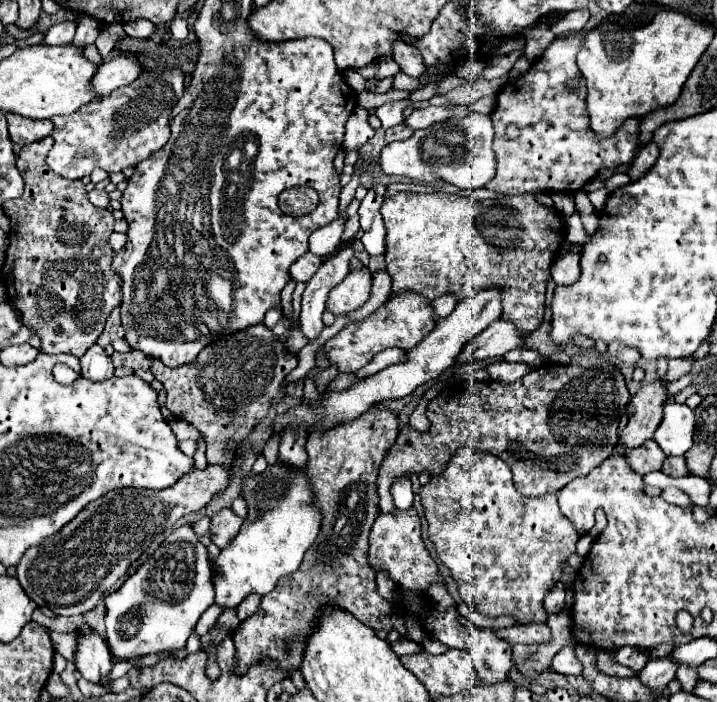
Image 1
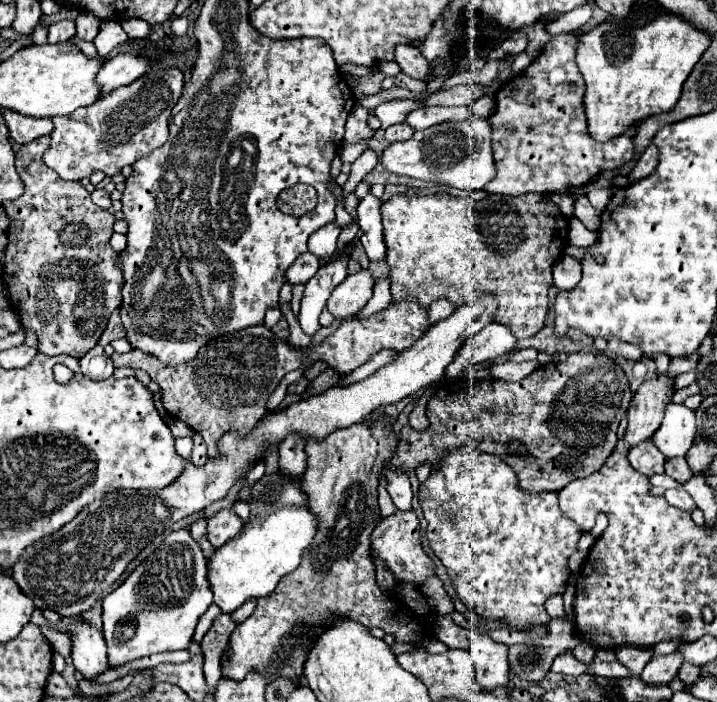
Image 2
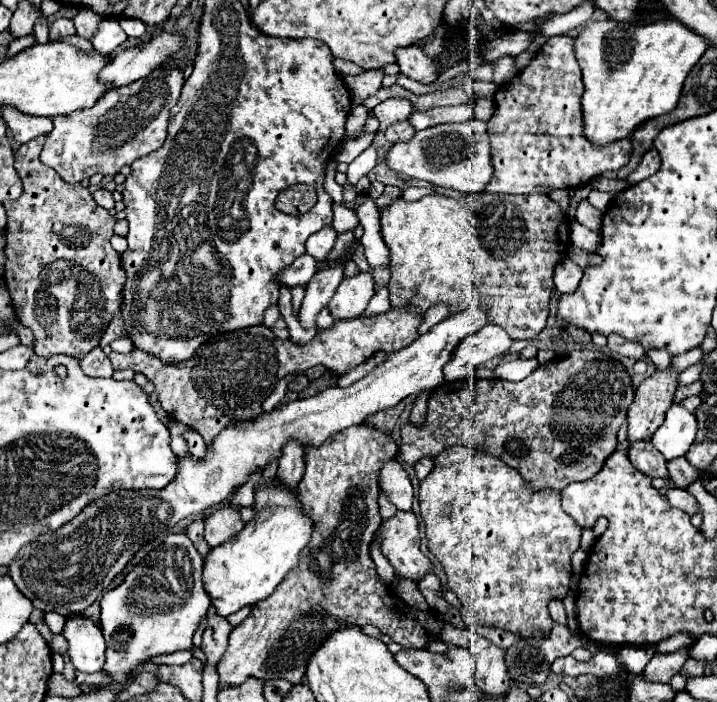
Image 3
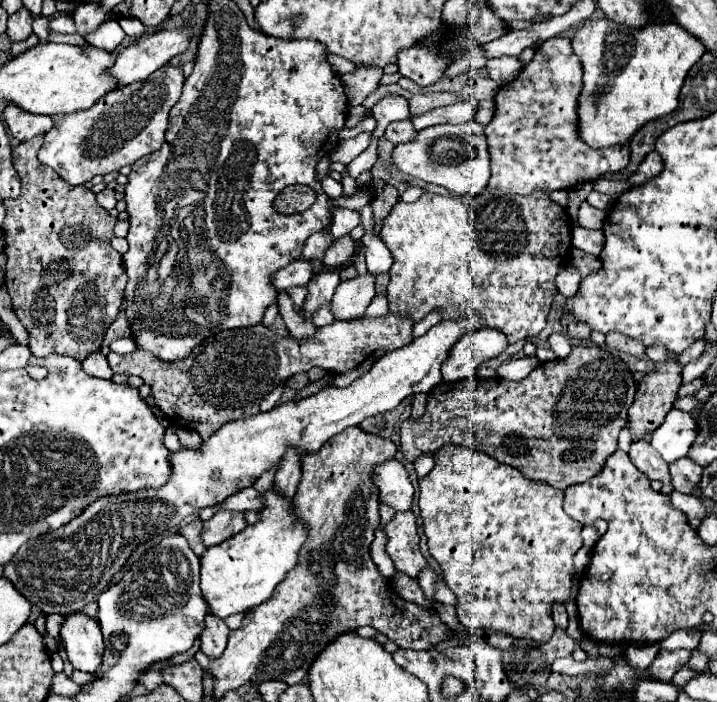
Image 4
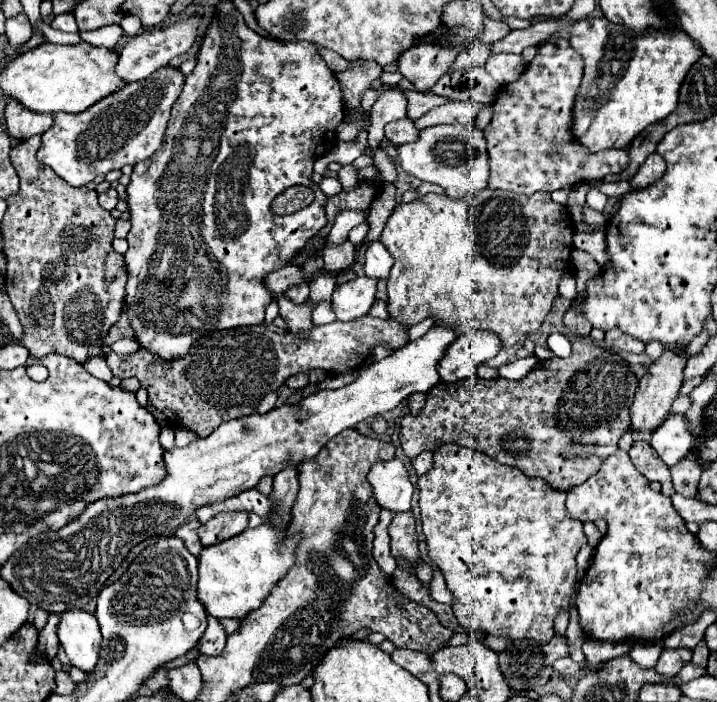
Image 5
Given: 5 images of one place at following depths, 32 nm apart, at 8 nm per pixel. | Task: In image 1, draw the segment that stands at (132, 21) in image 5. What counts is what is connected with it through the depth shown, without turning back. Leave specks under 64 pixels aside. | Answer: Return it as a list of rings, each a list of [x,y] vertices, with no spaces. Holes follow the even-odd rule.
[[[138,19],[128,22],[128,26],[124,26],[124,32],[132,38],[150,38],[156,32],[156,26],[146,19]]]

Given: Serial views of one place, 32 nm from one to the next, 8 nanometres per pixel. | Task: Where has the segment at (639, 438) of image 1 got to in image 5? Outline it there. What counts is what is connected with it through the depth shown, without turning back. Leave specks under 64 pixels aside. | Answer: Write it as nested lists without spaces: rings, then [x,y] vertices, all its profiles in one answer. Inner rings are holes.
[[[666,350],[664,356],[654,362],[650,366],[650,370],[640,378],[640,384],[638,384],[638,390],[636,390],[636,398],[634,398],[634,404],[630,406],[630,430],[632,432],[642,432],[642,430],[654,430],[658,428],[668,412],[670,412],[670,406],[674,402],[674,398],[678,396],[678,390],[682,386],[682,370],[684,370],[686,362],[682,360],[682,352],[674,352],[674,350]]]

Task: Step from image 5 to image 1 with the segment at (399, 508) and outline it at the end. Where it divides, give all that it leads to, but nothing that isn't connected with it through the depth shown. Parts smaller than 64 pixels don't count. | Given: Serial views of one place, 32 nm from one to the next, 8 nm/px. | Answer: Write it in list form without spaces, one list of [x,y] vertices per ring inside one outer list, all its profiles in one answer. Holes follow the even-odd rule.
[[[400,478],[392,484],[392,496],[394,496],[394,502],[396,502],[396,508],[404,510],[404,508],[410,508],[412,502],[414,502],[414,494],[412,494],[412,482],[410,478]]]

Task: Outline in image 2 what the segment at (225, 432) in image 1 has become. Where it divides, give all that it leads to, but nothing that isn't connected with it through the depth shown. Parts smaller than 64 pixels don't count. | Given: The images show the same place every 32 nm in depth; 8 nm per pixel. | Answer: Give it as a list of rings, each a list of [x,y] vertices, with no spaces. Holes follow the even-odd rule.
[[[260,324],[240,332],[224,334],[222,338],[200,348],[192,362],[180,364],[178,368],[162,366],[158,358],[140,350],[130,350],[126,354],[114,352],[110,358],[116,368],[130,366],[146,370],[162,388],[164,408],[174,418],[192,426],[204,438],[210,450],[210,458],[216,460],[218,442],[224,432],[236,430],[244,436],[268,414],[268,398],[274,394],[284,374],[296,370],[302,364],[302,350],[294,350],[288,342],[280,340],[272,330]]]

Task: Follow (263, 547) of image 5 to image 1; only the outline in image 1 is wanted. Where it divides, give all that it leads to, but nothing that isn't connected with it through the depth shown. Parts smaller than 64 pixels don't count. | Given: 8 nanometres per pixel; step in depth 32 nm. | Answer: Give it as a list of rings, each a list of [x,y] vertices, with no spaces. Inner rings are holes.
[[[284,462],[270,464],[262,474],[248,474],[242,480],[240,496],[248,504],[248,516],[230,546],[214,560],[216,604],[220,608],[238,606],[248,594],[268,594],[278,578],[298,570],[306,550],[320,532],[320,508],[310,492],[312,482],[304,468],[288,468]]]

